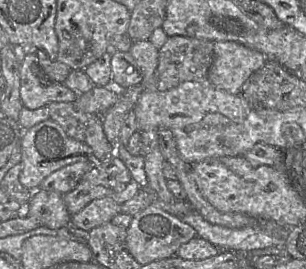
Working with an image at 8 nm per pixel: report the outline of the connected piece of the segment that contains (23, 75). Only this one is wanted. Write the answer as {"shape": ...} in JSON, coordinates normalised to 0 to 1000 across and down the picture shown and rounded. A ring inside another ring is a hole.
{"shape":[[[95,186],[65,242],[65,361],[75,398],[118,409],[170,379],[242,379],[255,349],[206,309],[141,305],[114,271],[124,219]]]}

